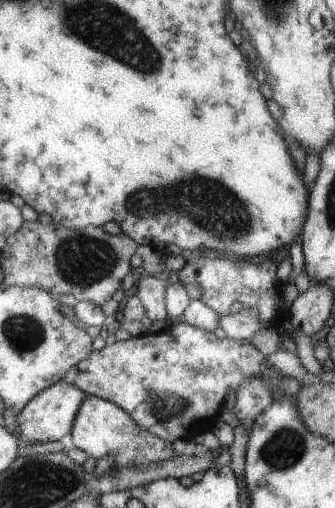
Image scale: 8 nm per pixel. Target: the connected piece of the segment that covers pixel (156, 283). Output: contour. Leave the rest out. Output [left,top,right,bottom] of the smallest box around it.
[136,274,170,321]

